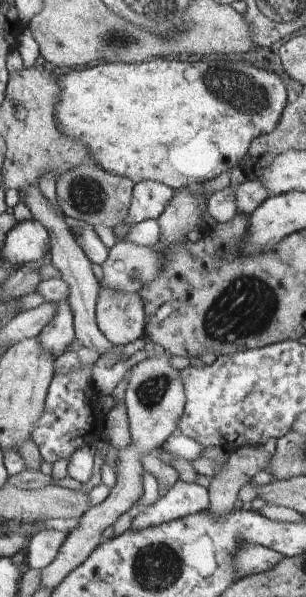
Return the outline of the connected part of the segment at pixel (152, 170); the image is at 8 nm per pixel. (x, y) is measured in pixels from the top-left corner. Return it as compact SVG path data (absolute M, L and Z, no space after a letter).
M224 56L223 59L211 60L209 63L205 61L172 61L164 57L157 57L149 62L105 62L88 69L57 71L57 83L61 87L59 103L55 105L57 127L67 137L85 143L91 151L91 160L99 167L113 175L129 177L136 184L151 180L164 183L177 190L211 181L211 179L223 175L225 171L231 171L233 167L243 164L253 140L263 133L271 133L279 125L281 115L284 113L285 107L289 105L289 89L285 89L285 77L281 77L281 73L273 73L273 69L261 69L261 65L252 65L249 61L229 61L230 59L230 56Z

